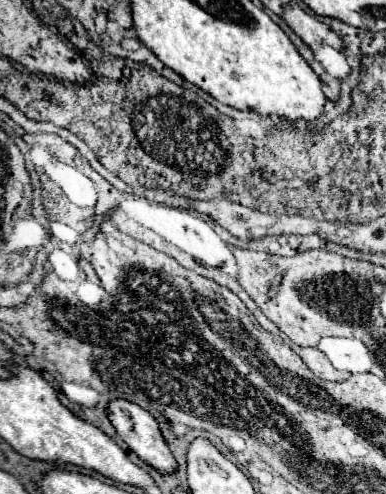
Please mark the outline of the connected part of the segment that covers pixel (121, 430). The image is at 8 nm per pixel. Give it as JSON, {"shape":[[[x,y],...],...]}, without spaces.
{"shape":[[[113,400],[109,404],[109,418],[113,422],[113,426],[117,428],[117,434],[127,442],[127,446],[145,462],[149,464],[151,468],[155,468],[157,472],[161,474],[173,474],[179,464],[175,460],[175,456],[171,454],[171,450],[167,448],[161,432],[159,432],[159,426],[157,426],[157,420],[143,408],[139,408],[137,404],[133,402],[127,402],[127,400]]]}

